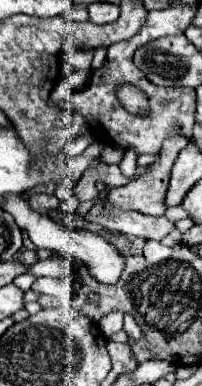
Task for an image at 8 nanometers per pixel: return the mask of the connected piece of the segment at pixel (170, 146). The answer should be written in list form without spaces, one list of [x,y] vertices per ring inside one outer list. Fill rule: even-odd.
[[[169,137],[163,143],[159,159],[141,177],[129,181],[123,187],[109,189],[107,197],[111,199],[111,203],[123,205],[125,209],[135,209],[145,215],[165,215],[165,197],[169,189],[171,167],[185,145],[185,137]]]

